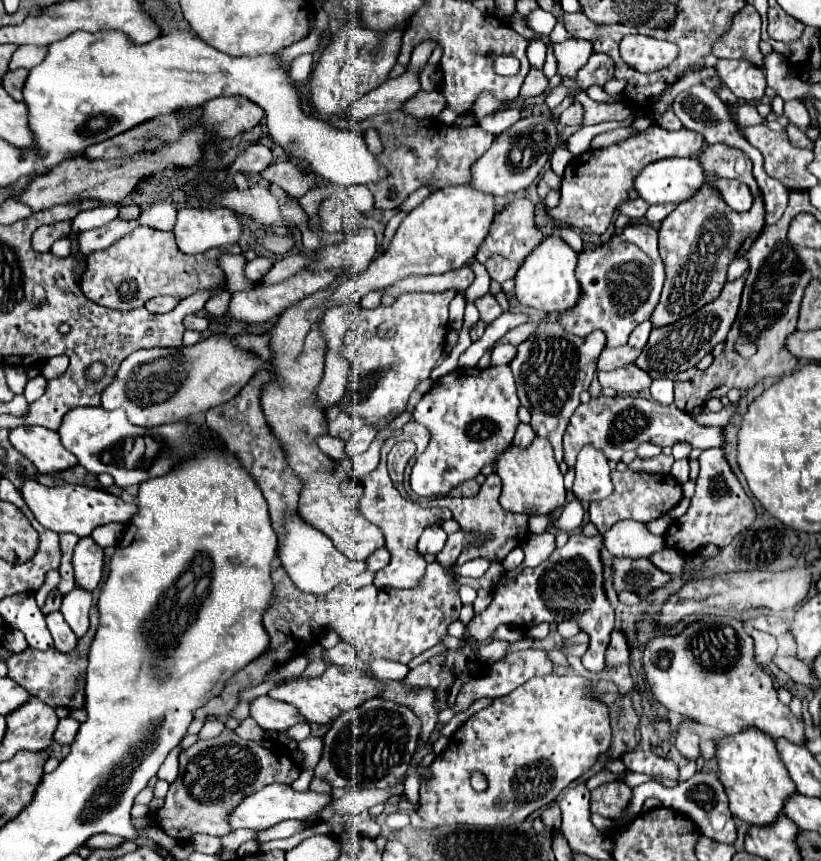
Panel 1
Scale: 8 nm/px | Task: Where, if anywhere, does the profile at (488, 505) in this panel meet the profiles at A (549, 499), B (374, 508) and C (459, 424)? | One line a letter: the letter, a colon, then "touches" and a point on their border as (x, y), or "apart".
A: touches (500, 495)
B: touches (444, 507)
C: touches (440, 496)

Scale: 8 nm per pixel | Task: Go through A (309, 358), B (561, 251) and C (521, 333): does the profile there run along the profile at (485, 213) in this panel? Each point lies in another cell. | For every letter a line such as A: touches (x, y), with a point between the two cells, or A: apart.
A: touches (323, 300)
B: apart
C: apart

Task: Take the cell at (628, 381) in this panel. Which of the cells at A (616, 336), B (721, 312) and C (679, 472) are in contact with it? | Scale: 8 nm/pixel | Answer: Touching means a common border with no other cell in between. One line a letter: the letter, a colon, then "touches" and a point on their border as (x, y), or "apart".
A: apart
B: touches (643, 370)
C: apart

